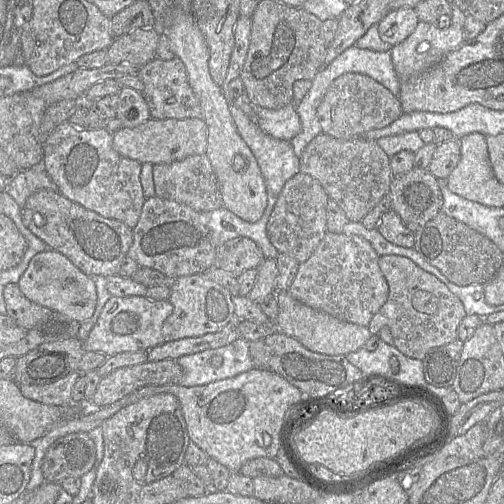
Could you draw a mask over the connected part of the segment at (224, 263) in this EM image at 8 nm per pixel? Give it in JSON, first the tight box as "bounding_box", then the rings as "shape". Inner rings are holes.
{"bounding_box":[215,237,264,277],"shape":[[[237,237],[217,248],[215,267],[239,277],[248,269],[258,268],[264,260],[263,252],[253,240]]]}

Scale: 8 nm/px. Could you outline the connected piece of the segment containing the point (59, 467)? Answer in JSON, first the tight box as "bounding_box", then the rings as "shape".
{"bounding_box":[42,433,95,483],"shape":[[[72,433],[48,447],[42,472],[46,481],[60,483],[67,477],[81,478],[95,466],[95,460],[95,444],[88,433]]]}

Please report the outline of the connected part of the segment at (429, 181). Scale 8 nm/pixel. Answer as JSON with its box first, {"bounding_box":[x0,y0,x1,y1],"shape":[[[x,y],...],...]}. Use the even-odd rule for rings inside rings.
{"bounding_box":[388,167,443,233],"shape":[[[416,167],[404,174],[394,176],[391,179],[388,195],[391,199],[391,210],[399,215],[405,226],[413,233],[440,212],[443,201],[440,180],[428,169]]]}

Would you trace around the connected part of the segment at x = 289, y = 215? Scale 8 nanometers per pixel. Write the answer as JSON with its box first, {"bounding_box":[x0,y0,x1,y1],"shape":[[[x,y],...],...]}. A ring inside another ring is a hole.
{"bounding_box":[267,172,329,263],"shape":[[[299,172],[285,183],[267,223],[267,236],[278,253],[289,255],[299,263],[314,253],[327,233],[329,199],[321,184],[309,174]]]}

